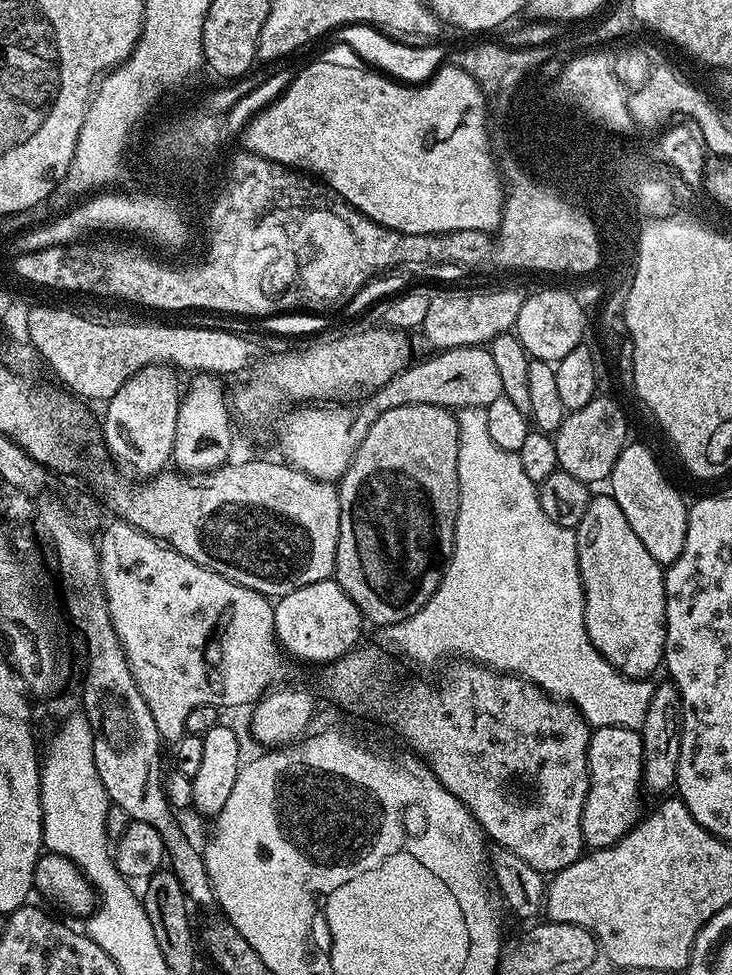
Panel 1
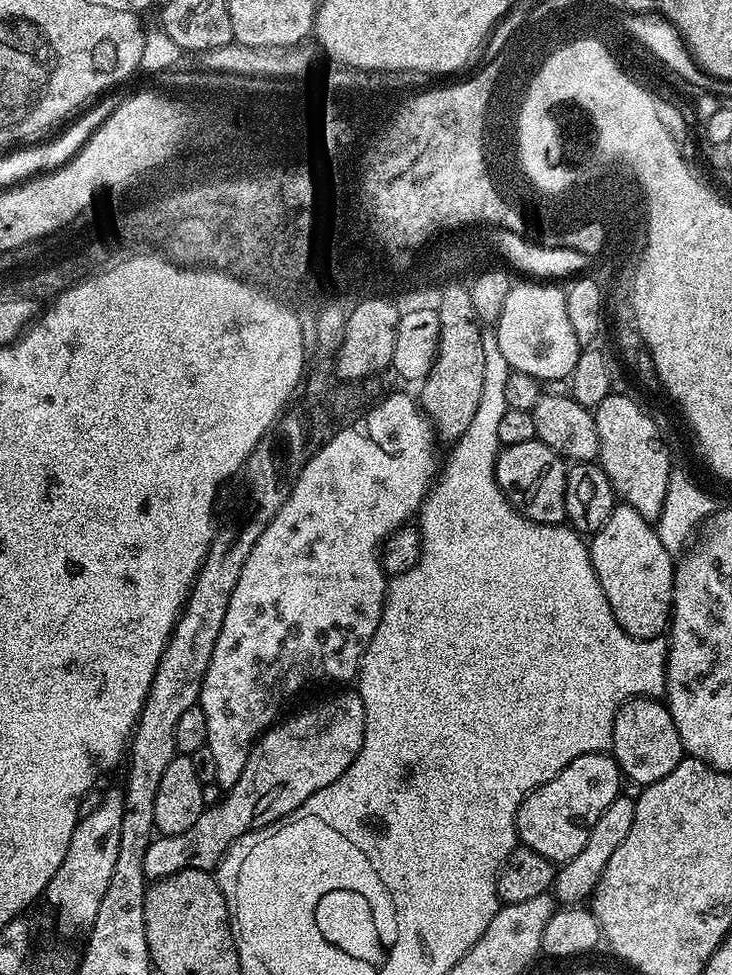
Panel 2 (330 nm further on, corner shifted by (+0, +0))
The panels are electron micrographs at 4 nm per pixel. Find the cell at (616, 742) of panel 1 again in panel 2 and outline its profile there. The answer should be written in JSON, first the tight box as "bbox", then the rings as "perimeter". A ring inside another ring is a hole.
{"bbox":[516,752,621,862],"perimeter":[[[591,752],[574,758],[550,782],[529,792],[522,802],[516,815],[519,843],[553,862],[573,860],[586,846],[602,812],[621,795],[620,782],[620,767],[608,752]]]}

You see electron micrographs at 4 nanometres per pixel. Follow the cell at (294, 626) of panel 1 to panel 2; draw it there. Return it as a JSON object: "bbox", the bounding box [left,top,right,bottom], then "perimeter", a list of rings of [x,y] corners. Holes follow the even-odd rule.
{"bbox":[144,690,366,881],"perimeter":[[[352,690],[342,693],[341,696],[332,696],[321,704],[312,704],[309,708],[294,713],[289,720],[283,720],[273,724],[260,735],[259,740],[252,745],[246,766],[242,766],[242,775],[238,777],[238,782],[234,782],[234,786],[223,793],[216,805],[205,807],[198,822],[194,822],[194,826],[190,826],[186,834],[157,835],[153,839],[152,845],[144,855],[144,874],[149,881],[165,880],[167,876],[173,876],[184,868],[212,872],[224,859],[228,847],[235,840],[298,810],[298,806],[302,806],[302,802],[306,802],[310,794],[318,794],[322,786],[330,786],[330,782],[342,778],[350,762],[358,758],[358,750],[362,750],[366,730],[366,710],[362,706],[359,691]]]}

